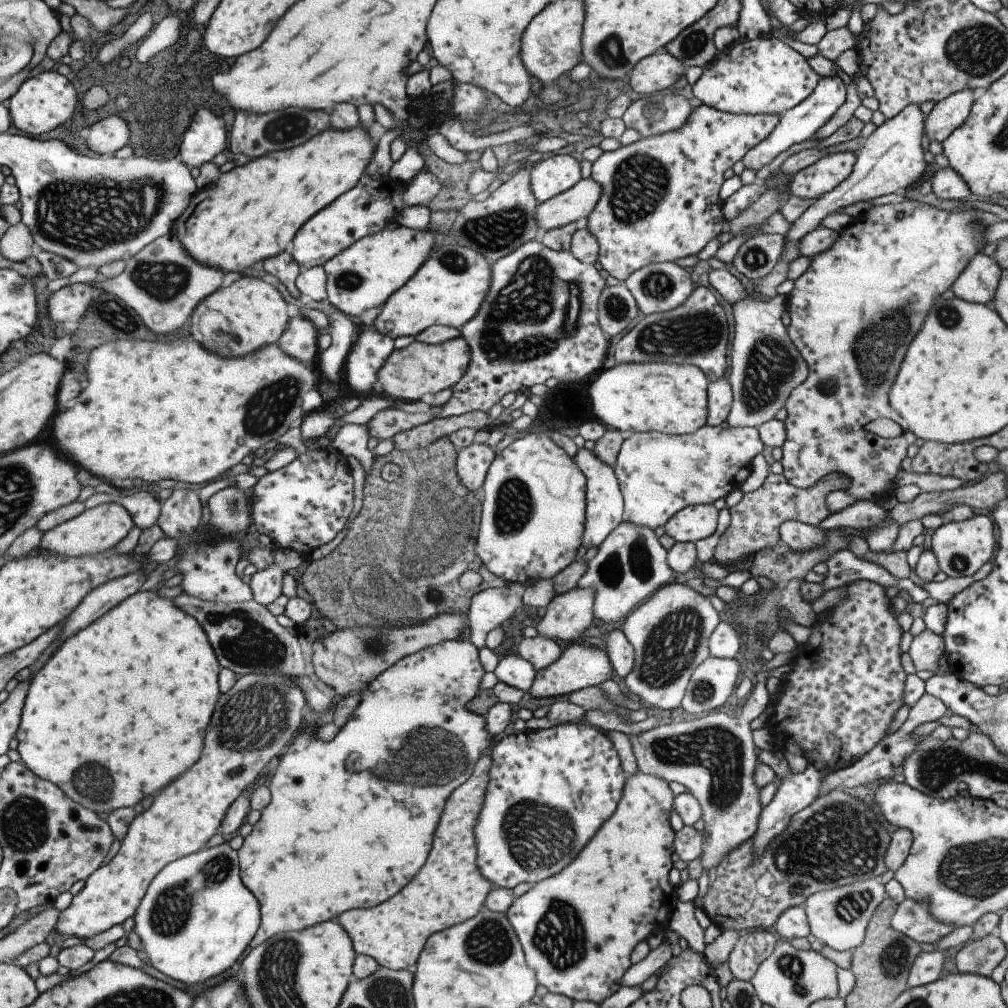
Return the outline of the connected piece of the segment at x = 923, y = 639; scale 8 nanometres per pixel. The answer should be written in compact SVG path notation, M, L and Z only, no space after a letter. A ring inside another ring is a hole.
M924 629L912 637L908 654L916 671L927 670L937 674L939 656L944 655L943 640L940 635Z

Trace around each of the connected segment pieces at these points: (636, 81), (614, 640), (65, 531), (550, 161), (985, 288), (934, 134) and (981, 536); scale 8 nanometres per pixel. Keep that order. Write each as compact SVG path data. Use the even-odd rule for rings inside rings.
M659 50L643 57L631 68L628 85L640 96L650 95L673 86L684 72L685 68L679 60Z
M613 629L604 637L605 654L609 658L611 668L615 670L617 676L625 678L629 674L634 661L634 650L627 642L623 633L618 629Z
M118 502L103 503L93 508L85 509L79 515L64 521L42 533L38 550L45 550L55 556L93 556L103 550L114 548L115 544L125 538L133 526L126 508Z
M569 155L551 156L530 169L530 188L538 203L561 194L579 179L579 163Z
M977 252L950 286L954 297L965 302L987 304L992 300L1001 274L991 256Z
M962 90L936 102L924 118L924 132L930 142L942 143L967 118L978 91Z
M975 515L967 520L943 523L933 534L926 545L929 546L937 566L945 576L949 578L959 578L972 576L979 570L982 564L991 560L993 548L995 548L995 538L993 538L993 524L985 515Z

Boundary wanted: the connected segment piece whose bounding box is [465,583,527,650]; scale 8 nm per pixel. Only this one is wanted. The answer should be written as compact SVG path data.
M506 583L501 588L487 588L470 597L465 619L469 628L468 641L477 650L485 647L485 636L489 630L506 625L520 612L526 587L524 584Z

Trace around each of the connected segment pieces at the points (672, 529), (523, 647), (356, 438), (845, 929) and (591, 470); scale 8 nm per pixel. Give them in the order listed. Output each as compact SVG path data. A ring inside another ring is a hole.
M689 505L678 510L664 524L664 534L670 536L675 543L694 543L711 536L715 532L718 519L718 510L713 505Z
M539 635L523 637L516 646L515 652L523 660L527 660L535 671L543 670L561 656L561 648L554 640Z
M345 423L338 428L333 440L331 440L330 449L337 451L344 458L353 456L359 460L359 464L364 470L364 476L367 476L367 472L373 464L371 453L366 447L367 439L365 425Z
M875 880L855 882L851 886L831 888L807 896L801 905L805 912L810 934L834 951L852 951L863 942L865 928L879 902L885 897L884 885Z
M584 447L577 449L573 460L575 466L581 470L581 474L585 476L586 480L585 520L581 545L587 549L591 548L591 546L598 547L613 528L622 521L622 494L612 467L603 464L591 450Z

